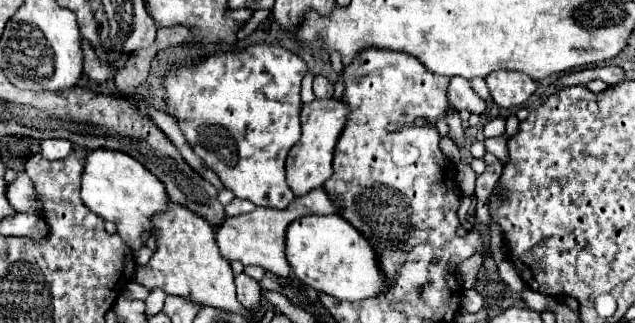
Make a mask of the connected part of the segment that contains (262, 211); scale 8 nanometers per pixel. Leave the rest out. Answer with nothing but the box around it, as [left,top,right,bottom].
[216,188,336,278]

